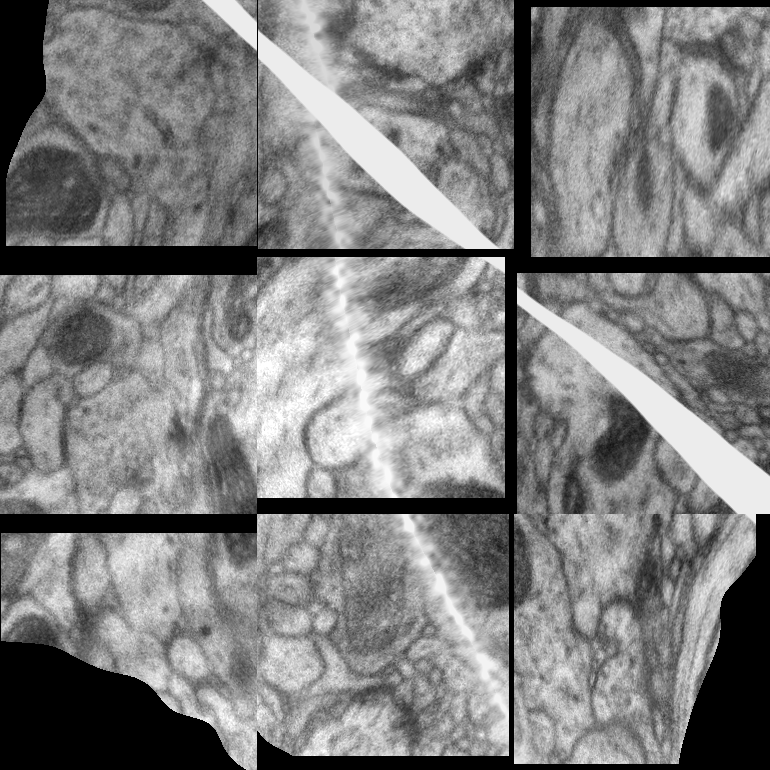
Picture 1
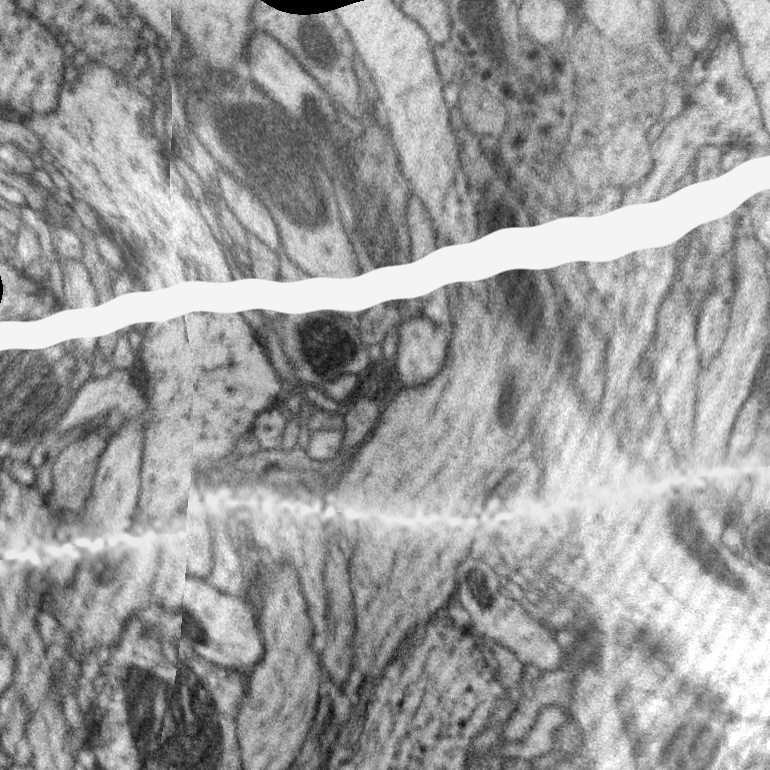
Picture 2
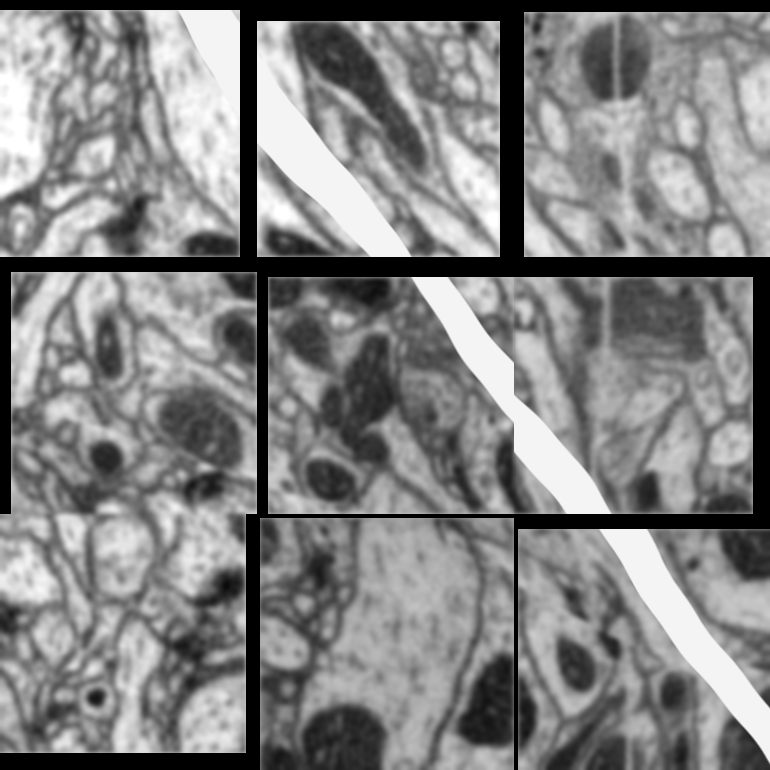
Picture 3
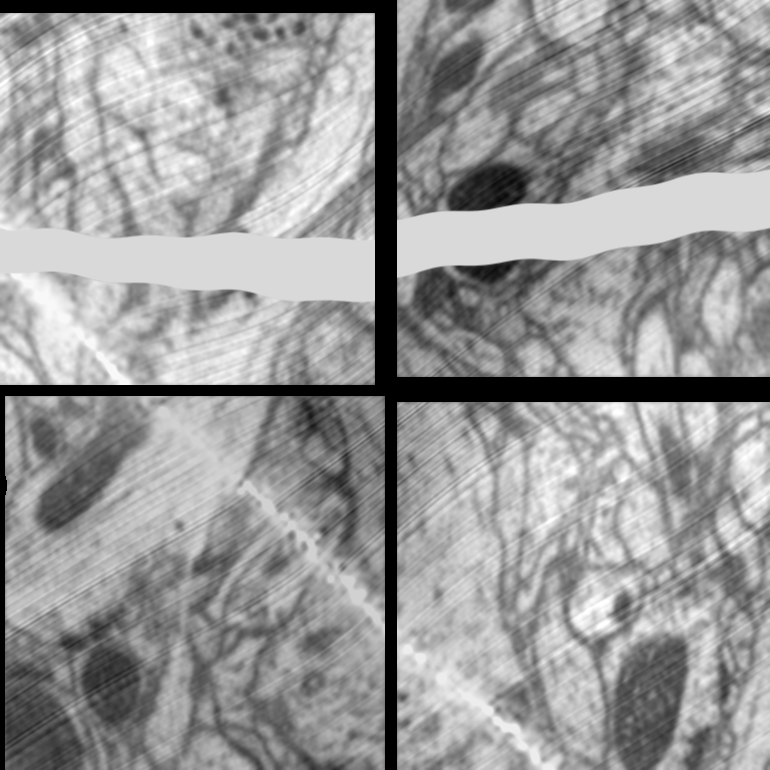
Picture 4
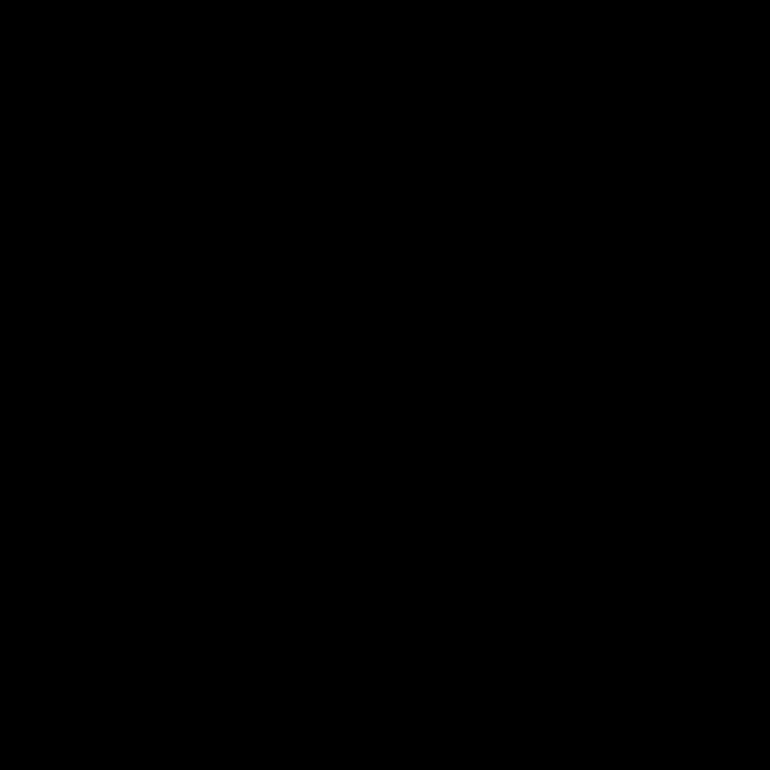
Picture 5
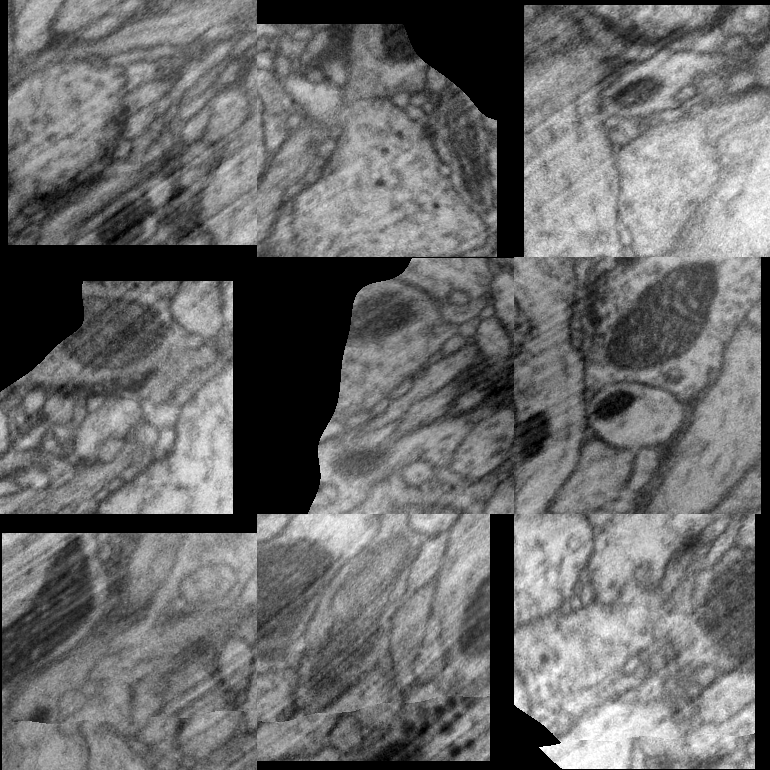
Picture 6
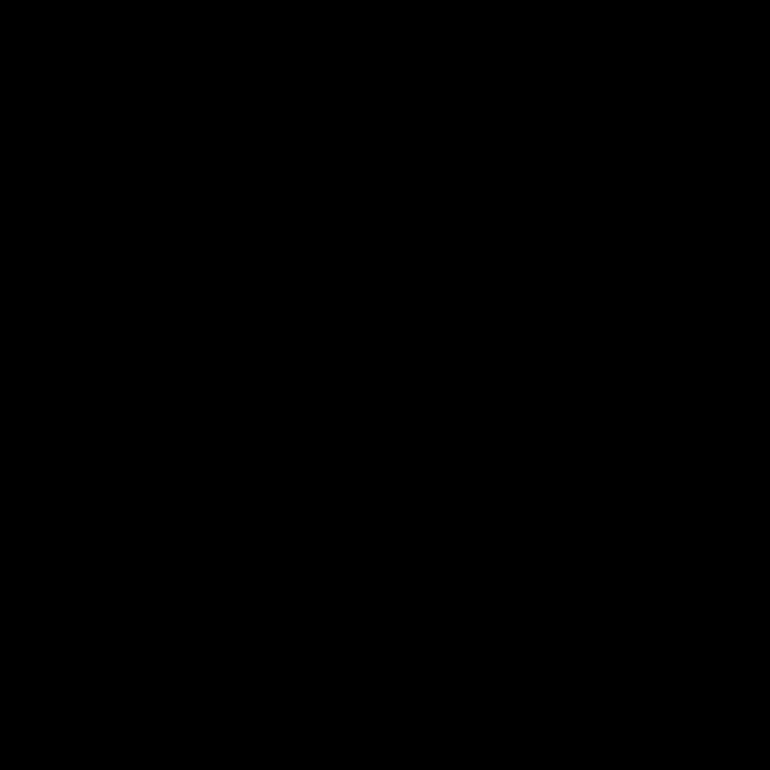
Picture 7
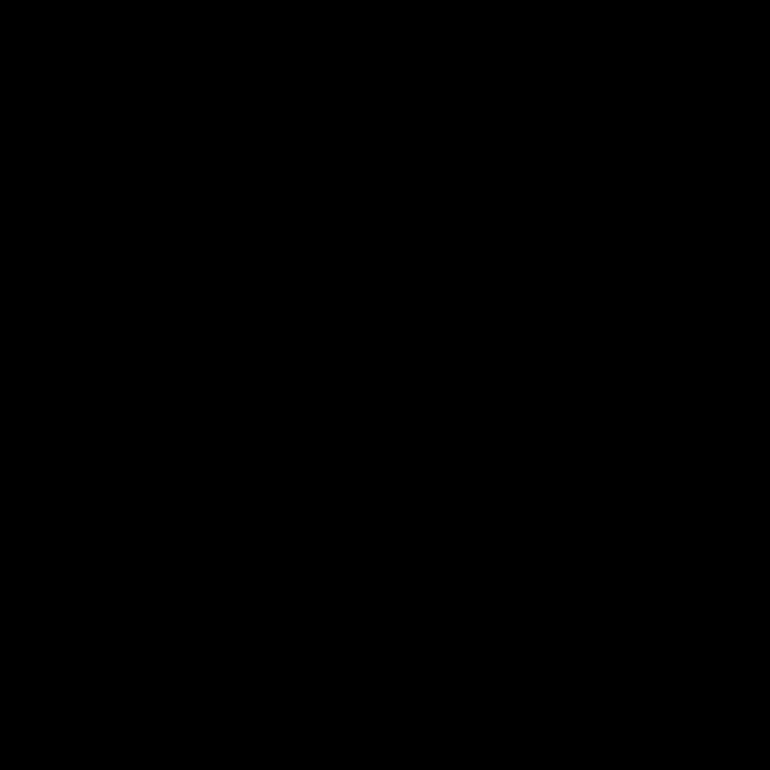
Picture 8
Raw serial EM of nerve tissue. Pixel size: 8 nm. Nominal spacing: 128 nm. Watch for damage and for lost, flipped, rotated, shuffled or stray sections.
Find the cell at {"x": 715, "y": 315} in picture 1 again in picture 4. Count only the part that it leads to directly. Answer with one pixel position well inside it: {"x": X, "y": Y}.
{"x": 739, "y": 544}

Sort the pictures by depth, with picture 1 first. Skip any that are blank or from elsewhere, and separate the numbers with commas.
1, 6, 2, 4, 3

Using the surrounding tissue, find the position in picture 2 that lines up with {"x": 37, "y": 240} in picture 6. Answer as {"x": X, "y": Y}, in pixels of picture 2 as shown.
{"x": 258, "y": 269}

